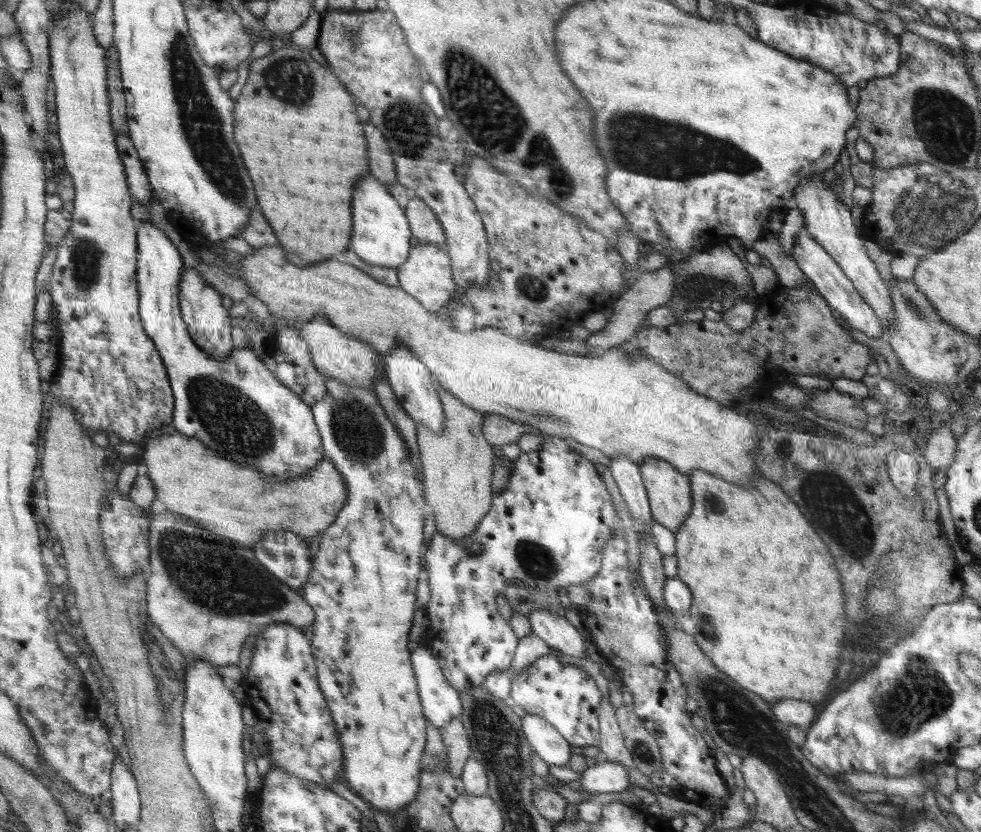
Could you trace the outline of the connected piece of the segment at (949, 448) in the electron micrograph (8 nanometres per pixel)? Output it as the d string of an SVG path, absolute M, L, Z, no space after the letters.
M948 427L935 429L929 436L924 459L933 467L950 466L957 450L957 441Z

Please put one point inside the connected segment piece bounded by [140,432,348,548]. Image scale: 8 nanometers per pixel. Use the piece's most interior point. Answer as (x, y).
(237, 501)

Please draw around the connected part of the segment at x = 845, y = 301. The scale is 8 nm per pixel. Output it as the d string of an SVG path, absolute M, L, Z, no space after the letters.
M805 228L798 233L790 257L811 280L816 291L824 297L830 308L838 310L852 328L856 328L872 338L884 336L883 326L875 315L874 309L858 294L852 281L844 274L832 256L817 243L817 240Z

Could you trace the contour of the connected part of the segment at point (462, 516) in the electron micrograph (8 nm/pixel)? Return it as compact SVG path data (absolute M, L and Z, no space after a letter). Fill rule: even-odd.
M433 381L433 385L442 403L445 421L443 429L438 432L417 424L423 484L426 485L426 500L431 506L430 514L435 518L435 530L452 537L452 540L460 540L477 530L486 512L493 506L490 480L494 452L484 435L486 414L465 405L439 382Z

